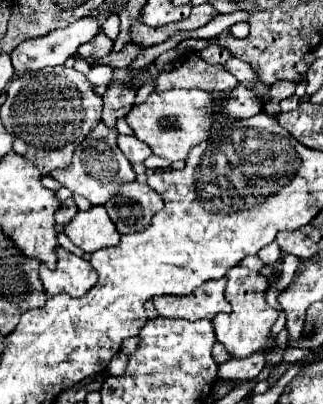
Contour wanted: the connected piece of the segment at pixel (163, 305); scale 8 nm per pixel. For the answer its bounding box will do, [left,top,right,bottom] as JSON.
[153,278,229,320]

